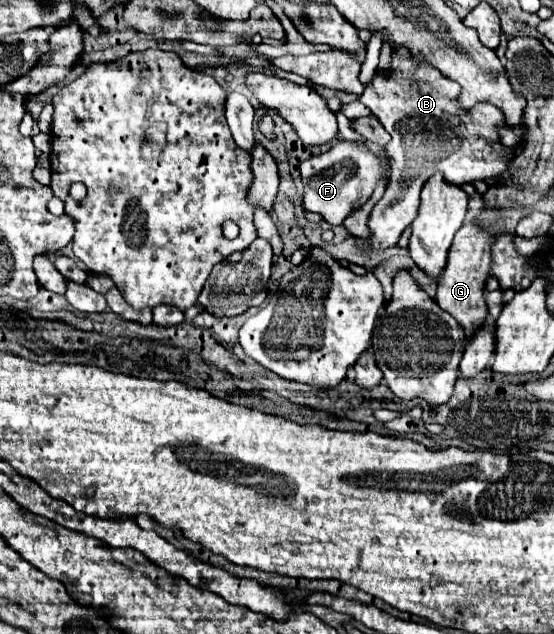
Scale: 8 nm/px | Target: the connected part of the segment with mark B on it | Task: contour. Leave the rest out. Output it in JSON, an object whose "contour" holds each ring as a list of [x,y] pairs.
{"contour":[[[405,48],[391,52],[391,66],[391,78],[375,76],[373,84],[357,96],[391,134],[391,142],[385,146],[391,172],[389,186],[367,220],[367,246],[371,250],[397,246],[401,234],[417,216],[421,188],[429,176],[441,172],[449,184],[465,184],[489,176],[497,178],[505,174],[515,160],[515,150],[503,148],[497,138],[497,130],[503,126],[503,112],[499,108],[493,104],[477,104],[473,110],[463,112],[457,104],[461,86],[441,76],[435,68],[415,62]]]}

